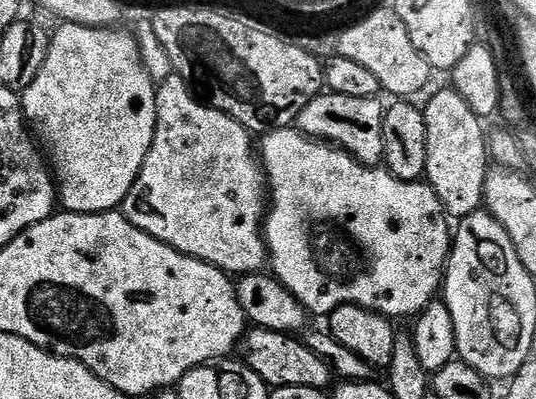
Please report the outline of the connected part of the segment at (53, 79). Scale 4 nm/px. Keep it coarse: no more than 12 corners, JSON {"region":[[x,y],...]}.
{"region":[[60,24],[23,116],[69,213],[122,206],[155,138],[139,42]]}

